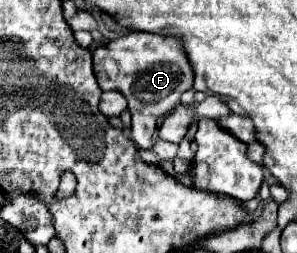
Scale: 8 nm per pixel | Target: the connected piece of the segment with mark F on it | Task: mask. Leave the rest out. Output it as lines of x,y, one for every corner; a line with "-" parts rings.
130,31
118,39
100,45
92,53
94,75
102,91
120,91
132,113
130,137
140,149
152,149
154,133
158,129
160,117
170,113
172,107
180,103
180,95
192,87
192,71
188,59
184,59
184,49
180,39
160,37
154,33

